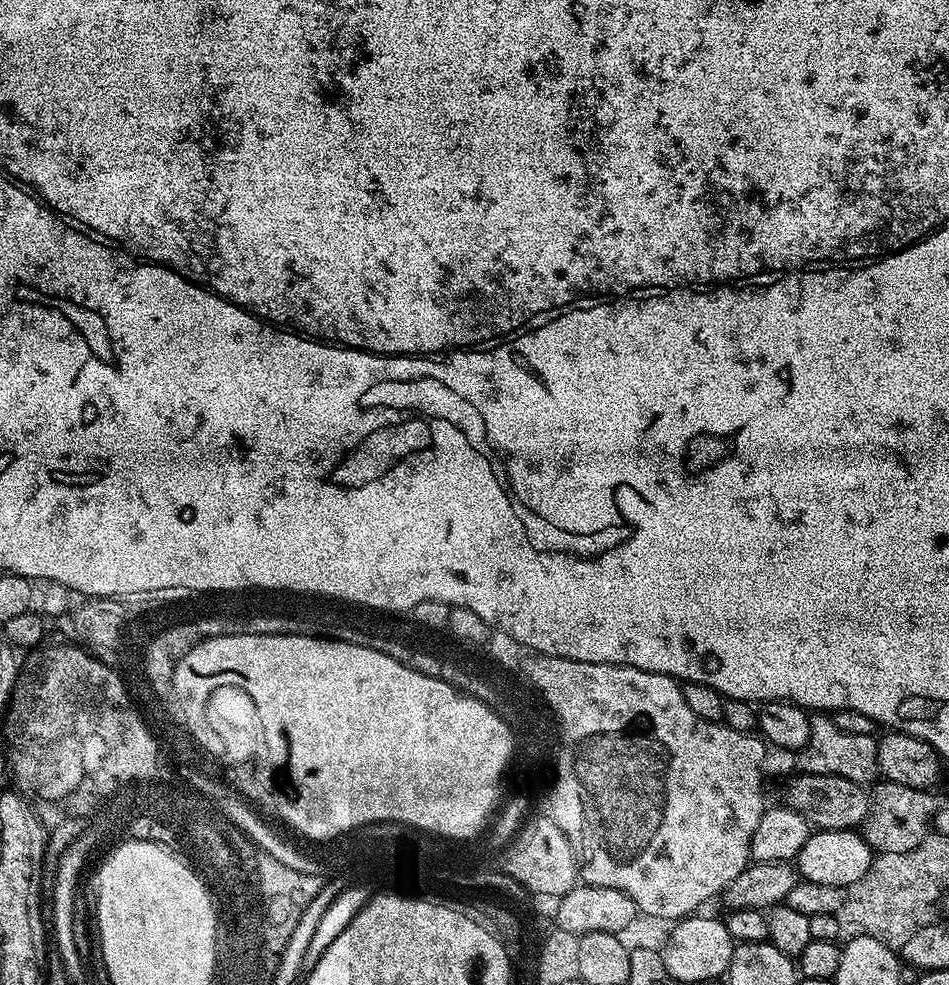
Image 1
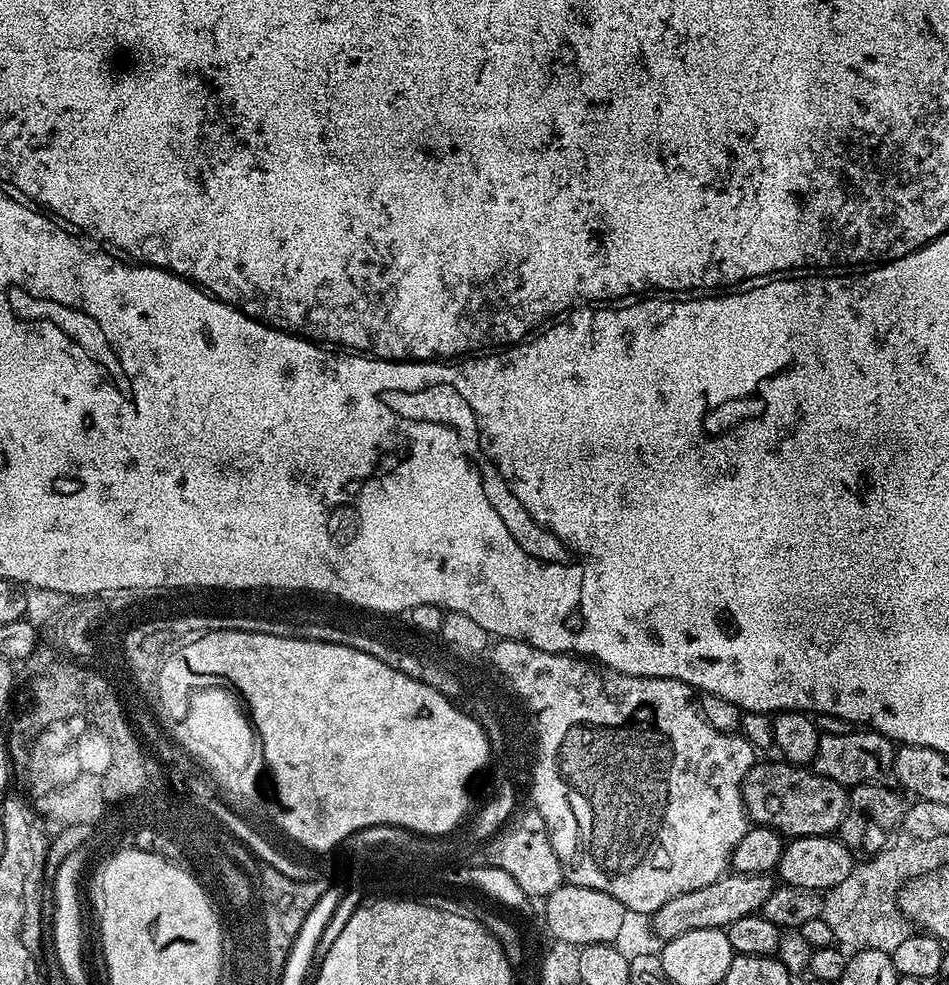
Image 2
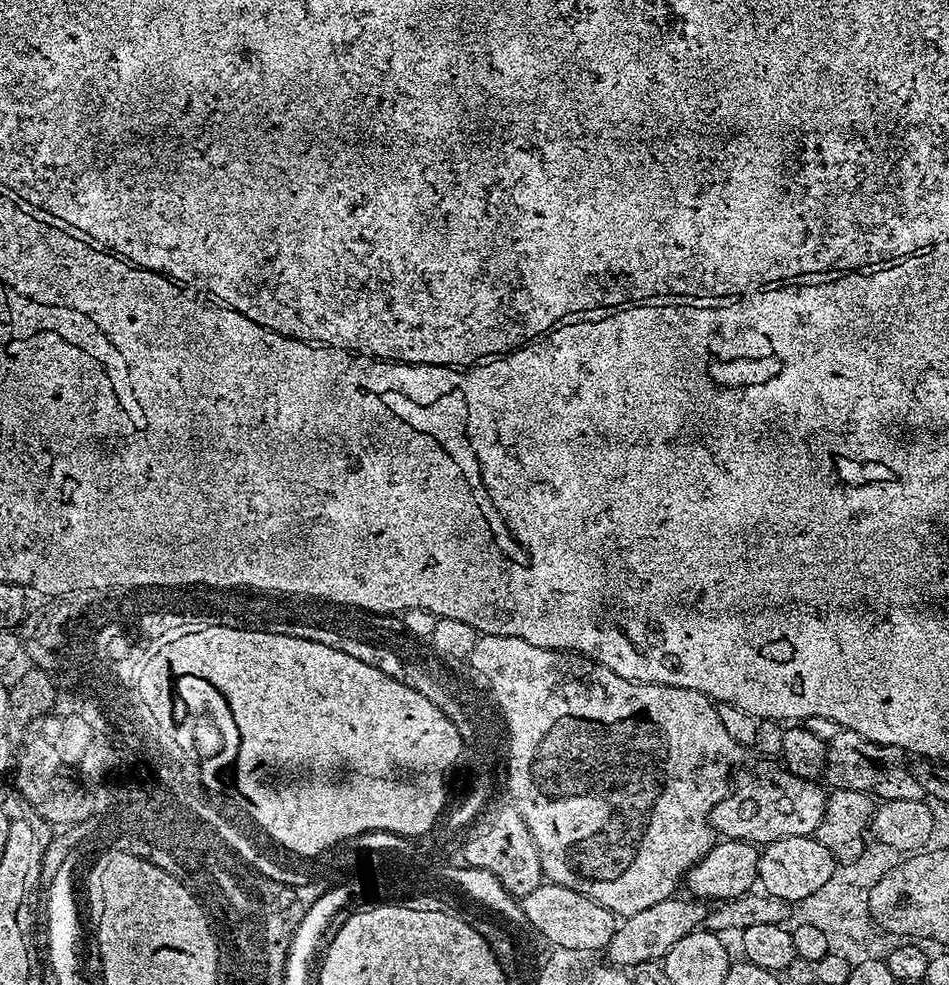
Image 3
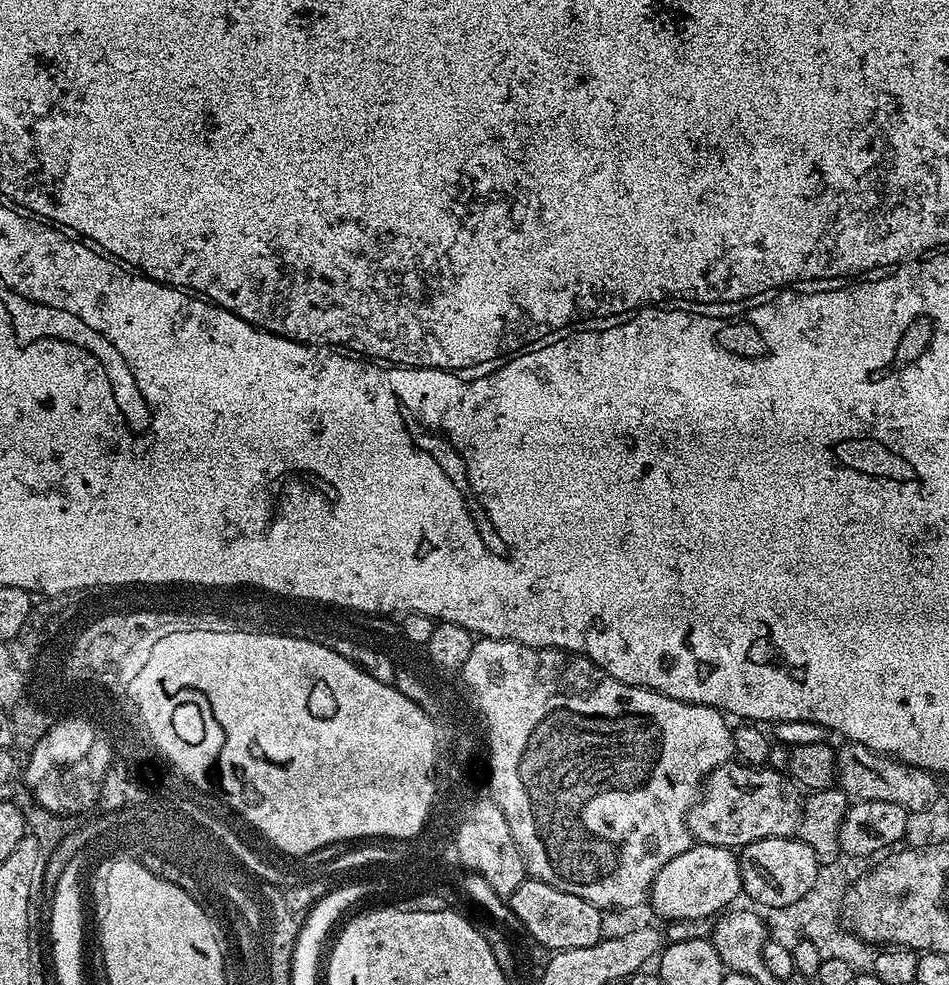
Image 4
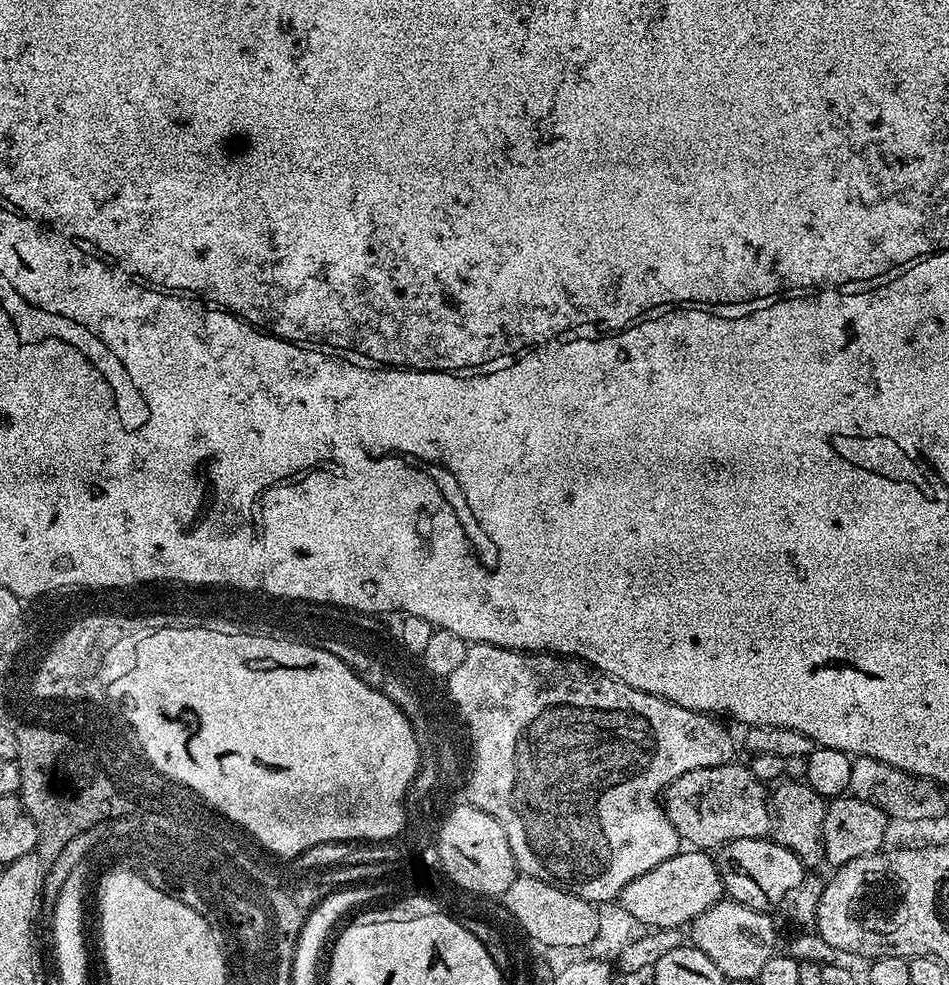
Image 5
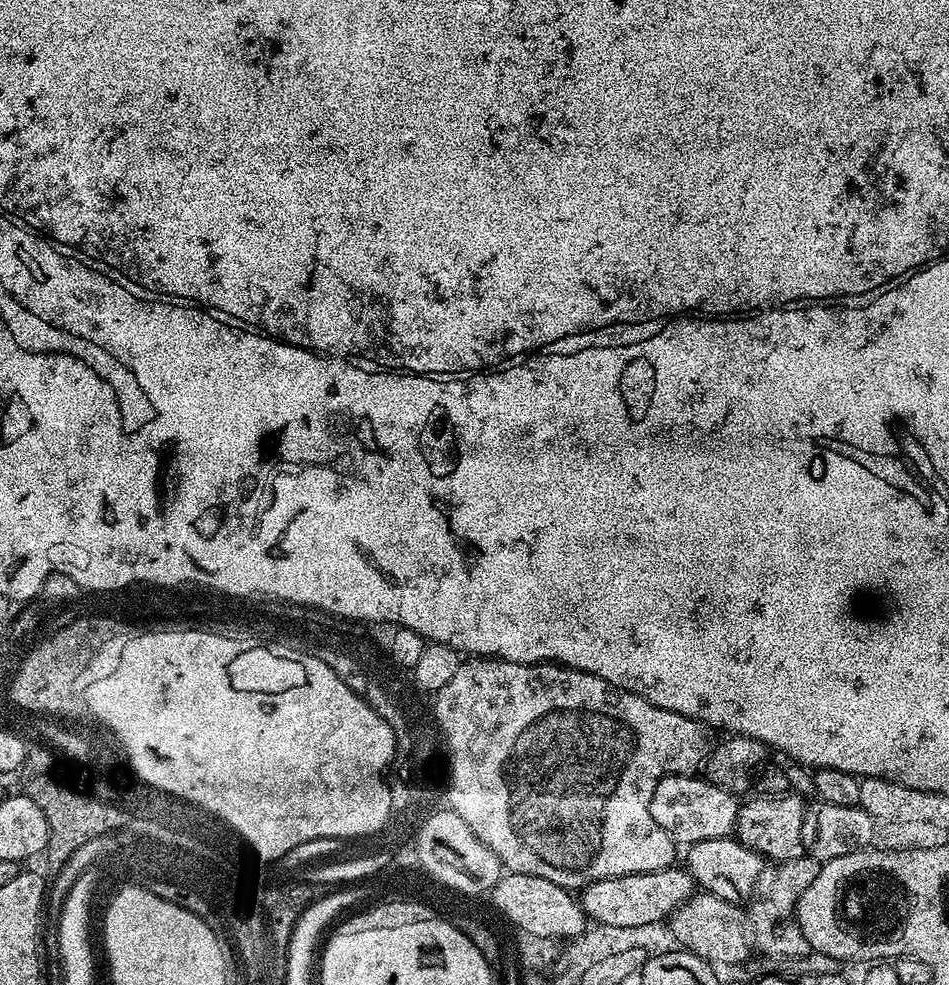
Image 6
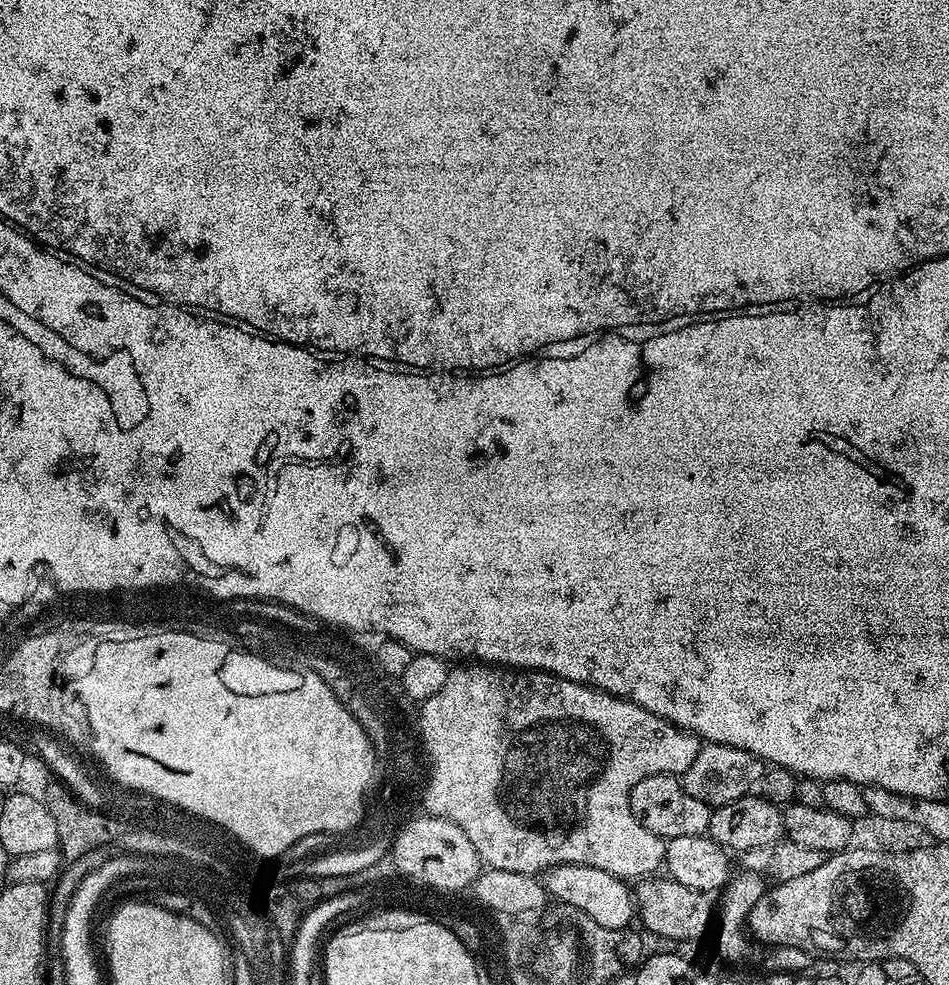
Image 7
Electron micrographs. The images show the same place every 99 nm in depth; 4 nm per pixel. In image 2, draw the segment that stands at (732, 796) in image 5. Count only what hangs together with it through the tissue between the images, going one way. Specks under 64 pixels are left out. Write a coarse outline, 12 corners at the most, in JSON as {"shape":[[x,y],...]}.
{"shape":[[787,762],[753,764],[753,825],[785,838],[839,833],[848,792]]}

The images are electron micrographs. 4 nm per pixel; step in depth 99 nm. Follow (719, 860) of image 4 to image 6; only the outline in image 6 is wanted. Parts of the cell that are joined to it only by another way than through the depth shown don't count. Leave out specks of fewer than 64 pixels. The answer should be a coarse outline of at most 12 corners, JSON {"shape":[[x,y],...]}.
{"shape":[[683,867],[587,884],[589,921],[667,921],[693,894]]}

